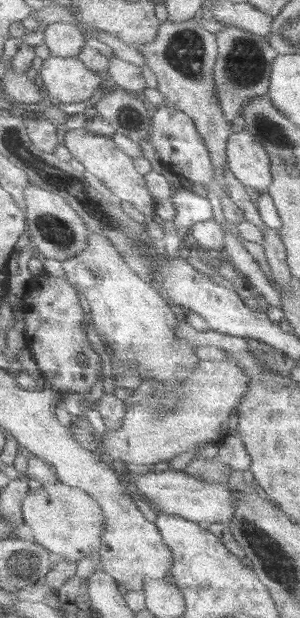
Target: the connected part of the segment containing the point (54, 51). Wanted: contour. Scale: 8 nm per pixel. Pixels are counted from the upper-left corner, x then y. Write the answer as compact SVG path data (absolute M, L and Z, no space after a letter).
M56 22L44 28L44 44L51 55L62 58L78 57L86 46L84 32L74 24Z

